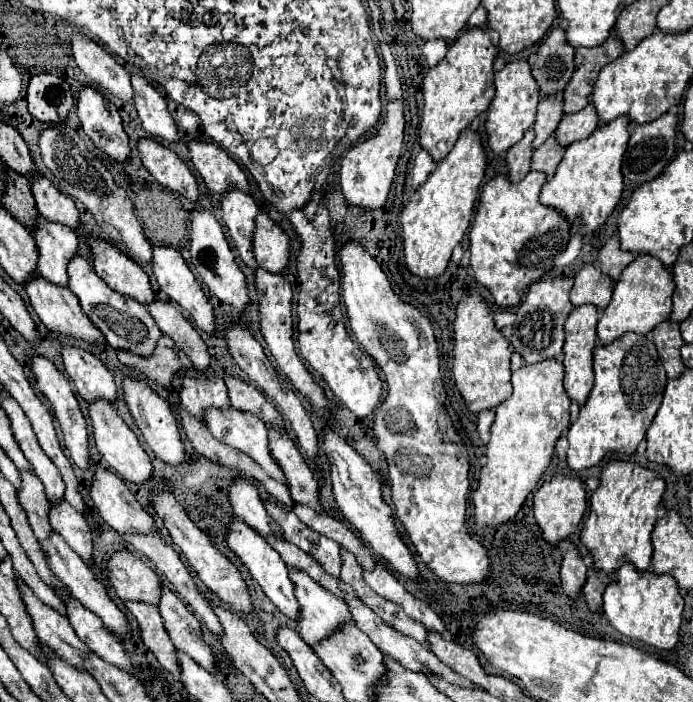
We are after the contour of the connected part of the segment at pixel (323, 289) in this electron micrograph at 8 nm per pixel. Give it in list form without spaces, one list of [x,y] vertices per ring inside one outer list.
[[[301,237],[301,251],[297,255],[297,275],[299,275],[299,351],[309,365],[323,375],[333,393],[351,409],[357,417],[369,417],[383,397],[383,381],[373,365],[373,359],[361,351],[361,347],[351,339],[345,317],[339,307],[341,303],[341,273],[335,263],[337,251],[319,251],[317,247],[305,247]]]

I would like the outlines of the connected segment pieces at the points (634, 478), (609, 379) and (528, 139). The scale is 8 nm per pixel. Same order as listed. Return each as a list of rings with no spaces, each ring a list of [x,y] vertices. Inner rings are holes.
[[[611,459],[607,467],[601,473],[599,487],[591,493],[591,505],[589,505],[589,517],[581,531],[581,541],[589,547],[593,555],[593,565],[599,567],[609,579],[613,577],[613,571],[621,565],[631,561],[639,571],[645,571],[651,563],[651,531],[657,521],[657,507],[661,503],[665,491],[665,481],[659,481],[659,473],[655,469],[643,467],[637,461],[623,461],[623,459]]]
[[[625,333],[609,345],[597,345],[593,349],[593,369],[595,387],[567,433],[567,463],[575,471],[597,465],[609,451],[635,453],[659,409],[667,383],[655,343],[637,333]]]
[[[527,129],[523,139],[507,151],[507,165],[509,165],[511,181],[521,181],[531,171],[531,157],[535,151],[533,139],[535,139],[535,131]]]

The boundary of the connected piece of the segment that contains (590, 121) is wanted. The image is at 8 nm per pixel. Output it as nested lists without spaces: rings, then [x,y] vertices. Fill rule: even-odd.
[[[589,103],[587,107],[583,107],[577,113],[569,113],[563,115],[559,127],[555,129],[557,141],[563,145],[571,145],[573,141],[585,139],[587,135],[591,135],[599,125],[599,115],[593,107],[593,103]]]

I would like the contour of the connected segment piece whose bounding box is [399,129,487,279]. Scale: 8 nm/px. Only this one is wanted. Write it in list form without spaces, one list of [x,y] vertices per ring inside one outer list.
[[[467,129],[459,135],[451,153],[443,161],[439,161],[429,179],[413,193],[413,201],[405,205],[399,219],[403,227],[405,263],[413,275],[425,279],[437,277],[445,271],[453,247],[461,243],[473,219],[479,185],[485,177],[485,167],[487,157],[481,137],[479,133]]]

